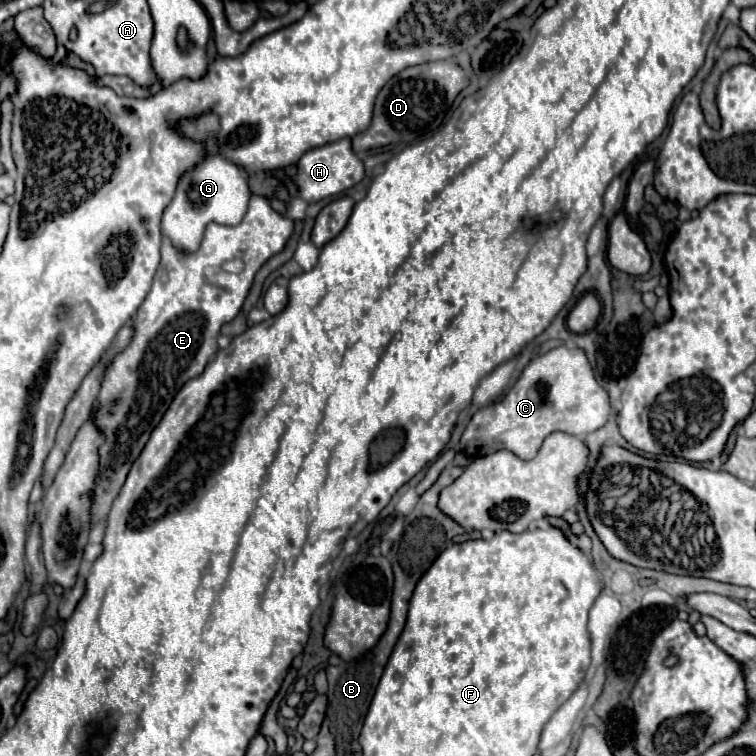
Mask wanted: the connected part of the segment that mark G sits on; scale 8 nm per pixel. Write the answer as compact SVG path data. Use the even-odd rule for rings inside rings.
M208 111L208 113L200 113L200 117L184 117L184 121L176 123L176 129L182 137L188 137L204 145L204 159L182 175L172 203L164 209L162 233L168 235L178 249L196 251L202 241L204 229L210 223L238 225L242 221L252 193L248 189L248 183L242 171L232 161L228 161L220 153L220 147L216 145L216 133L218 133L216 113Z

